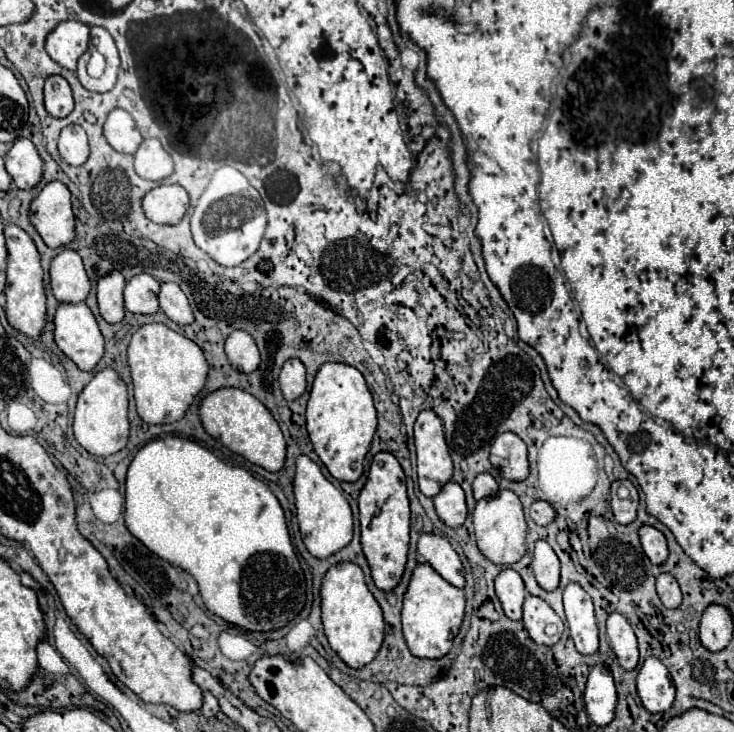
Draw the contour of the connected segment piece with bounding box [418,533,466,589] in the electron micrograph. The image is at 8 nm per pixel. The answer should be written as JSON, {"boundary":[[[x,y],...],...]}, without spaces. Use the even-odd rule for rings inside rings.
{"boundary":[[[422,533],[418,539],[418,553],[448,583],[452,583],[458,589],[464,587],[466,579],[464,579],[462,561],[446,537],[436,535],[436,533]]]}

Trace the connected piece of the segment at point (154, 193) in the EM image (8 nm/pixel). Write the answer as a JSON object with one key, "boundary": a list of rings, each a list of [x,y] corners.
{"boundary":[[[160,185],[146,193],[142,207],[150,221],[158,225],[176,225],[188,211],[190,197],[180,185]]]}

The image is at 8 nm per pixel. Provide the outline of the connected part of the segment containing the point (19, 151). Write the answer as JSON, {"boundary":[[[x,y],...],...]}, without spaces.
{"boundary":[[[16,139],[12,149],[4,157],[6,171],[12,175],[14,185],[20,189],[32,189],[42,179],[42,159],[30,139]]]}

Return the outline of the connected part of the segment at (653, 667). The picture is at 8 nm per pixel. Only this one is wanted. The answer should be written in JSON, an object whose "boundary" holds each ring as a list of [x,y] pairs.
{"boundary":[[[646,657],[638,673],[638,695],[650,713],[664,713],[674,703],[674,685],[670,673],[656,657]]]}

